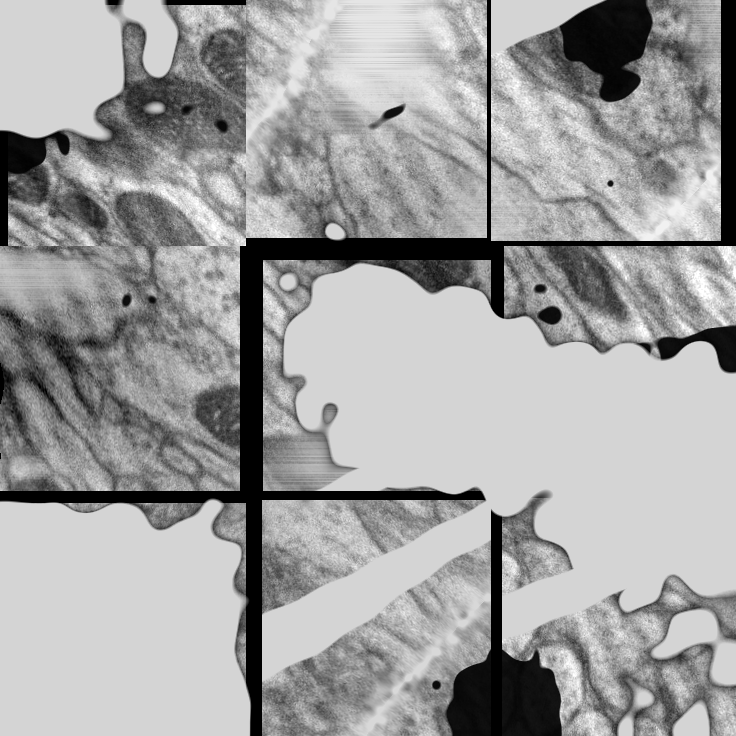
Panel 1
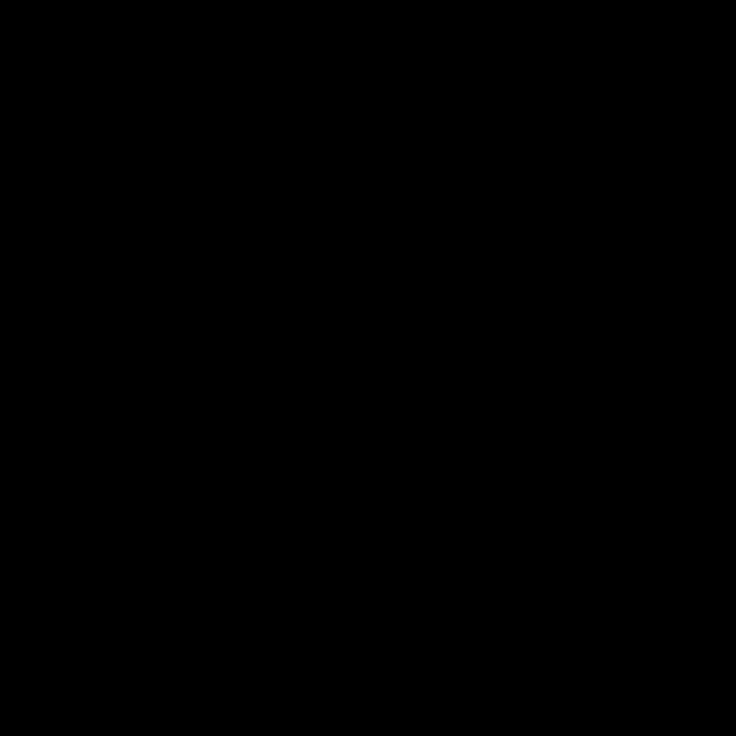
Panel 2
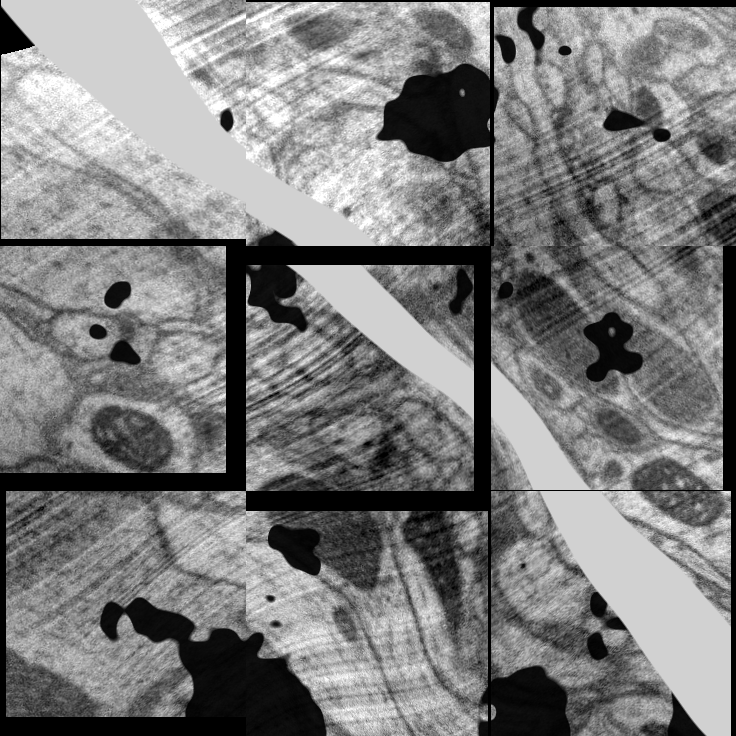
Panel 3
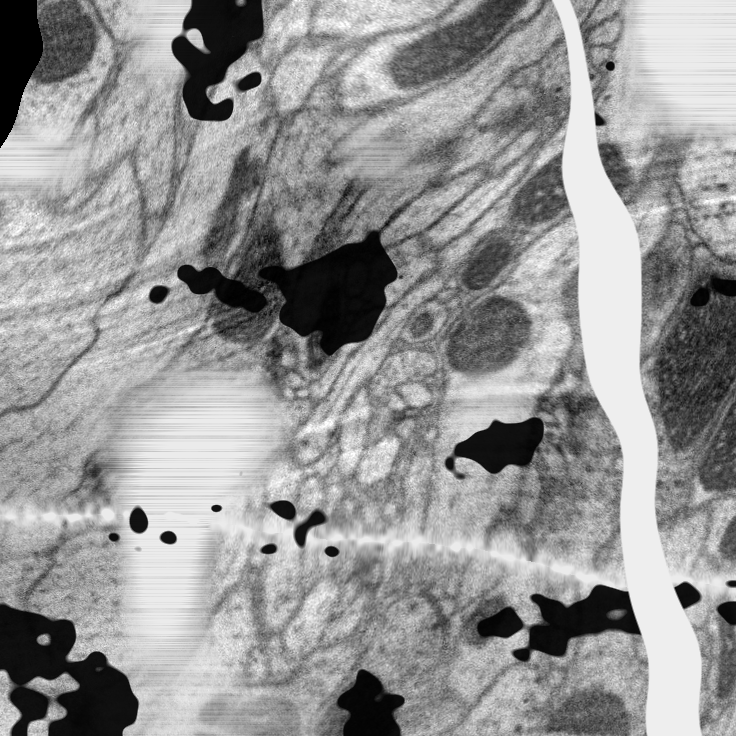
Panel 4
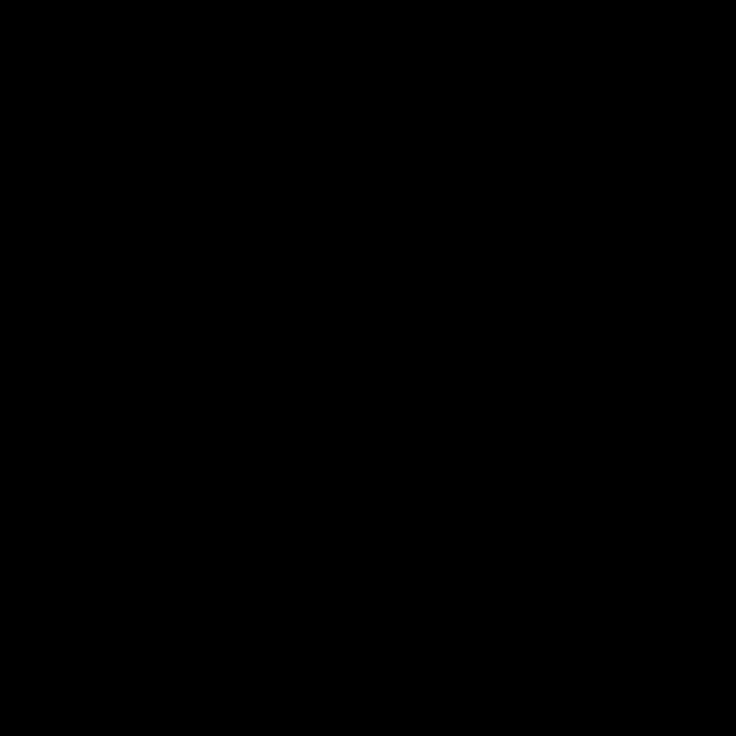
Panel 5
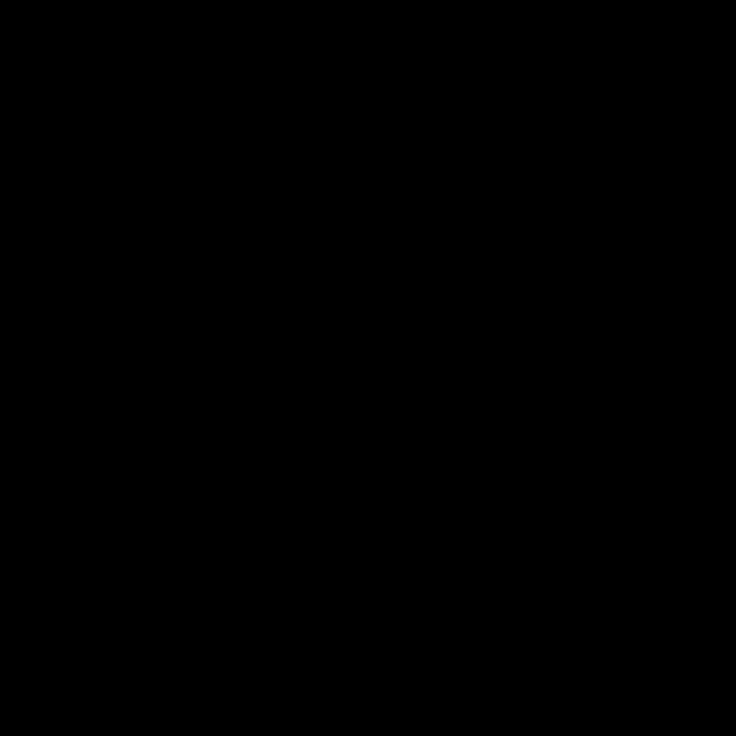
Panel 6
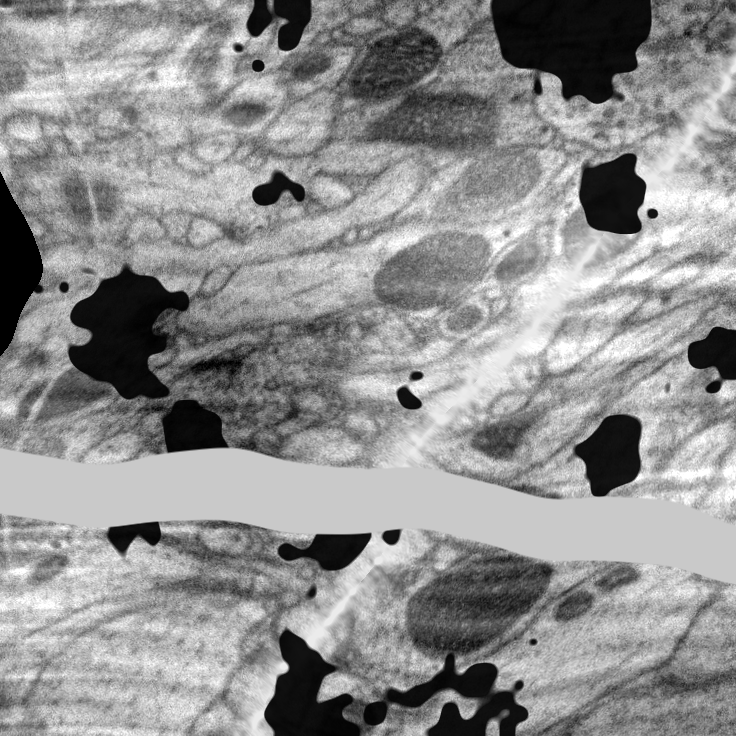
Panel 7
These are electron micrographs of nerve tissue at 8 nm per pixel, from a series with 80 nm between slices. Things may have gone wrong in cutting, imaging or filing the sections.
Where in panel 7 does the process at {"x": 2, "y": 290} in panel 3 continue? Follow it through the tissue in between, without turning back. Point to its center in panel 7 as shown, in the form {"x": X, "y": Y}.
{"x": 222, "y": 715}

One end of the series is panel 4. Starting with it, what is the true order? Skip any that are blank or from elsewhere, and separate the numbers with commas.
4, 1, 7, 3

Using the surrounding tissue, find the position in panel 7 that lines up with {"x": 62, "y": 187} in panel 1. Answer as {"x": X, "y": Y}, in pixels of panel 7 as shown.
{"x": 552, "y": 237}

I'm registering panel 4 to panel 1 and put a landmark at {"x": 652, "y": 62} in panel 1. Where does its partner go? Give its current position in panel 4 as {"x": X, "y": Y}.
{"x": 255, "y": 352}

